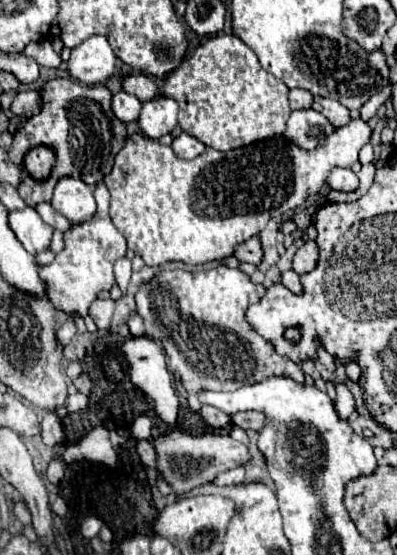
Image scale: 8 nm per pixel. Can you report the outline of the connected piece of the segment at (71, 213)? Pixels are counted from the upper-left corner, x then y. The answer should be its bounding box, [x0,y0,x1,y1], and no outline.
[52,176,96,224]

